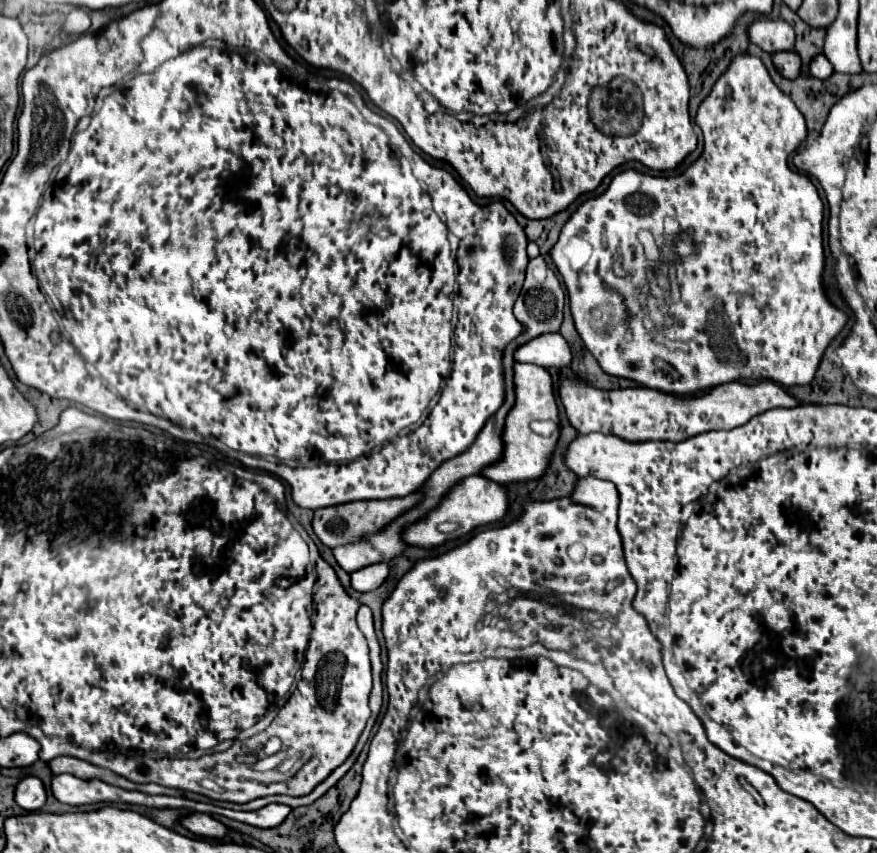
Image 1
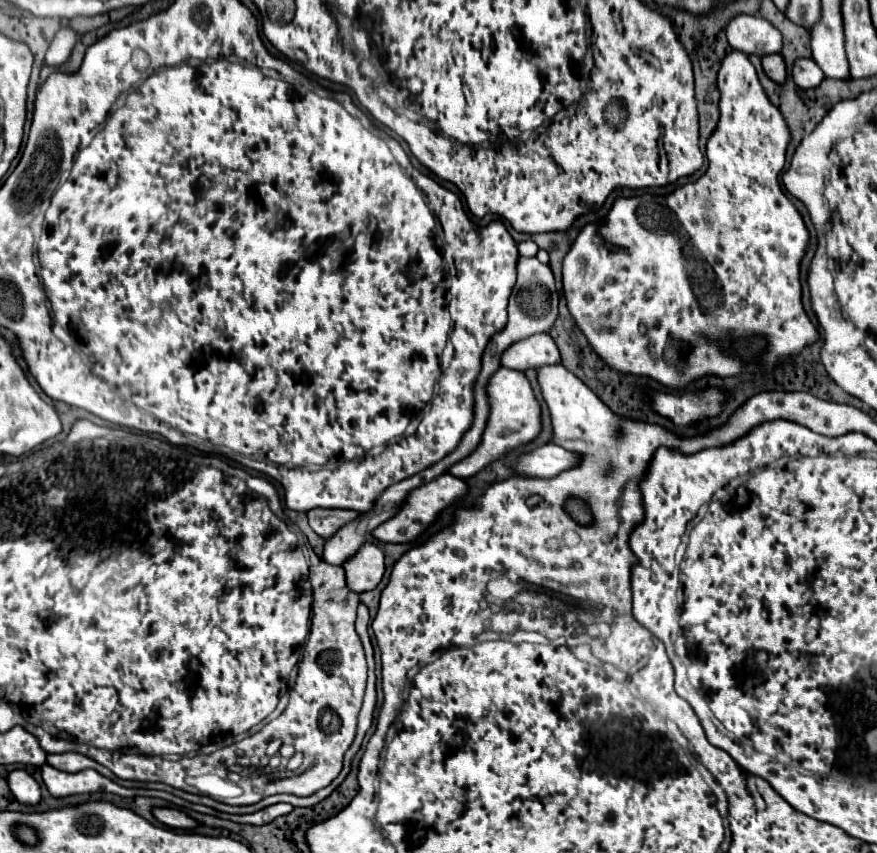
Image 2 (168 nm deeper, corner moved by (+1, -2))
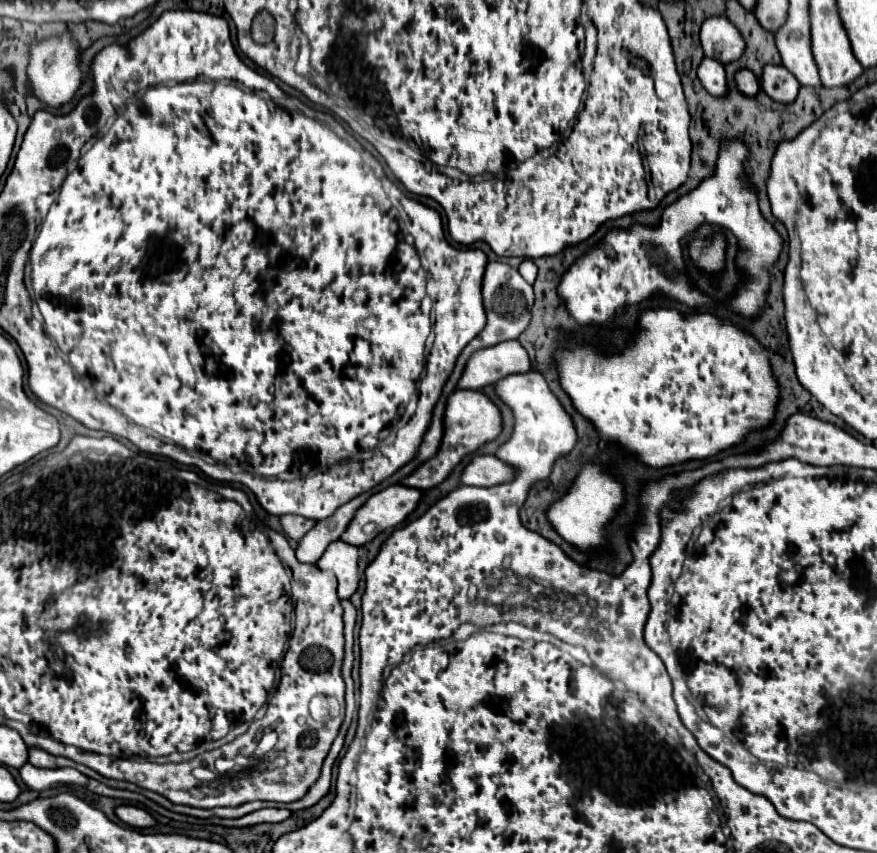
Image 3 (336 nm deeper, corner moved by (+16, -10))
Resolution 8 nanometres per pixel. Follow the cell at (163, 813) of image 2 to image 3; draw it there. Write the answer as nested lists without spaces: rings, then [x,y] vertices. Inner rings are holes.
[[[120,805],[116,809],[116,815],[118,815],[120,821],[124,821],[126,825],[136,827],[136,829],[148,829],[148,827],[156,825],[154,817],[146,809],[140,809],[140,807],[134,807],[134,805]]]

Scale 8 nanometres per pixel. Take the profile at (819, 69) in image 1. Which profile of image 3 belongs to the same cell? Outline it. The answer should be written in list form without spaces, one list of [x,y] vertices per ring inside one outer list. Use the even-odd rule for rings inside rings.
[[[768,65],[764,67],[764,75],[760,79],[760,87],[780,103],[792,103],[798,97],[800,83],[792,73],[782,65]]]

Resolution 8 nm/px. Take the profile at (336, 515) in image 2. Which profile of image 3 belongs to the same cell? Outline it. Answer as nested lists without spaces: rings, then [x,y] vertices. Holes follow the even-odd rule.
[[[282,515],[280,517],[280,523],[282,523],[284,533],[288,537],[292,537],[294,541],[300,541],[316,525],[316,521],[306,519],[306,517],[300,517],[300,515]]]

